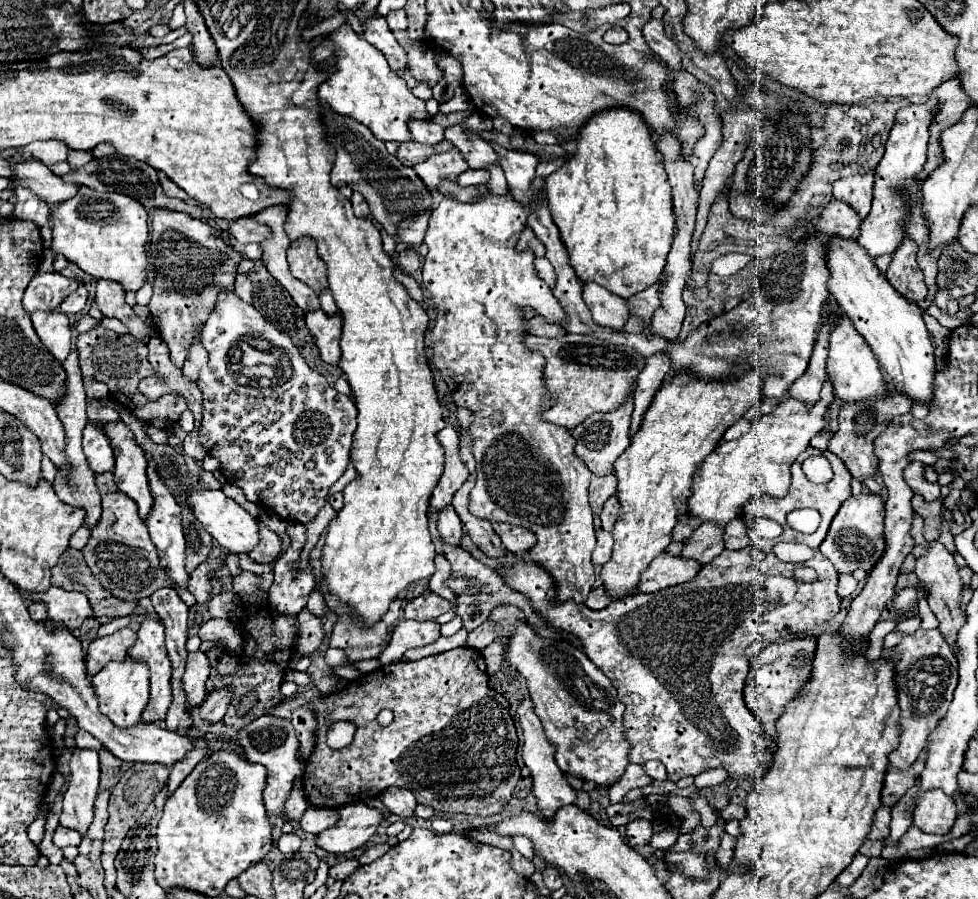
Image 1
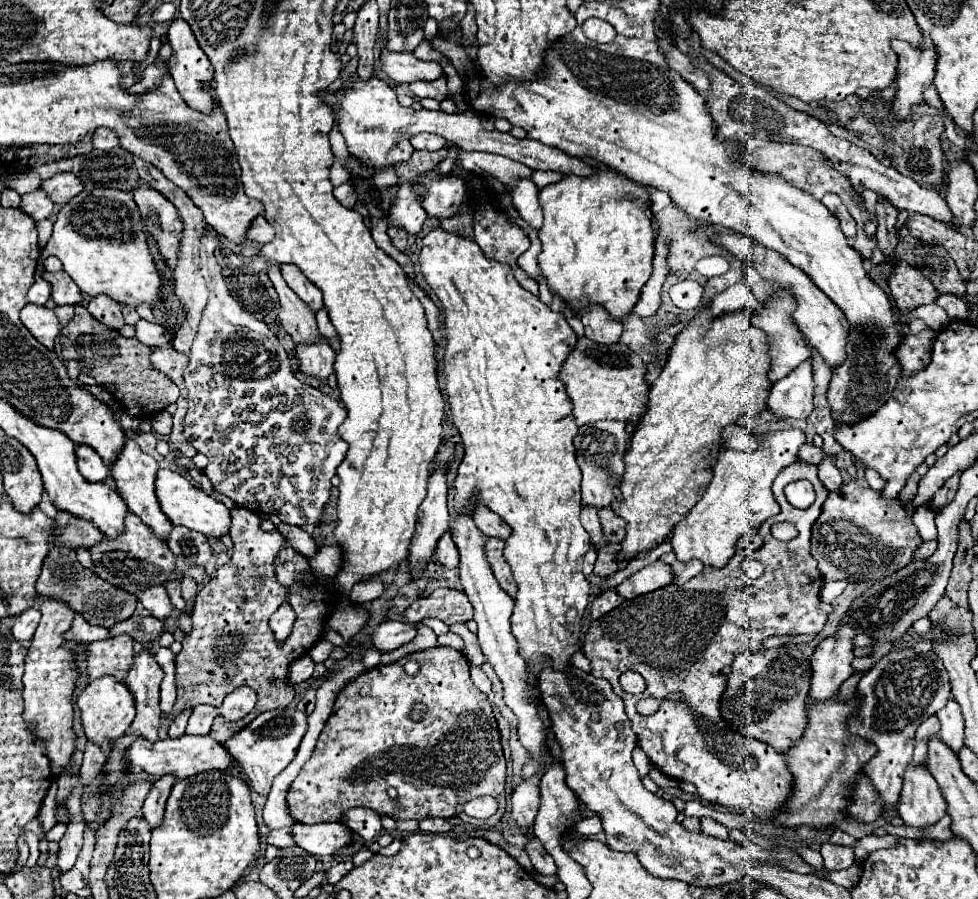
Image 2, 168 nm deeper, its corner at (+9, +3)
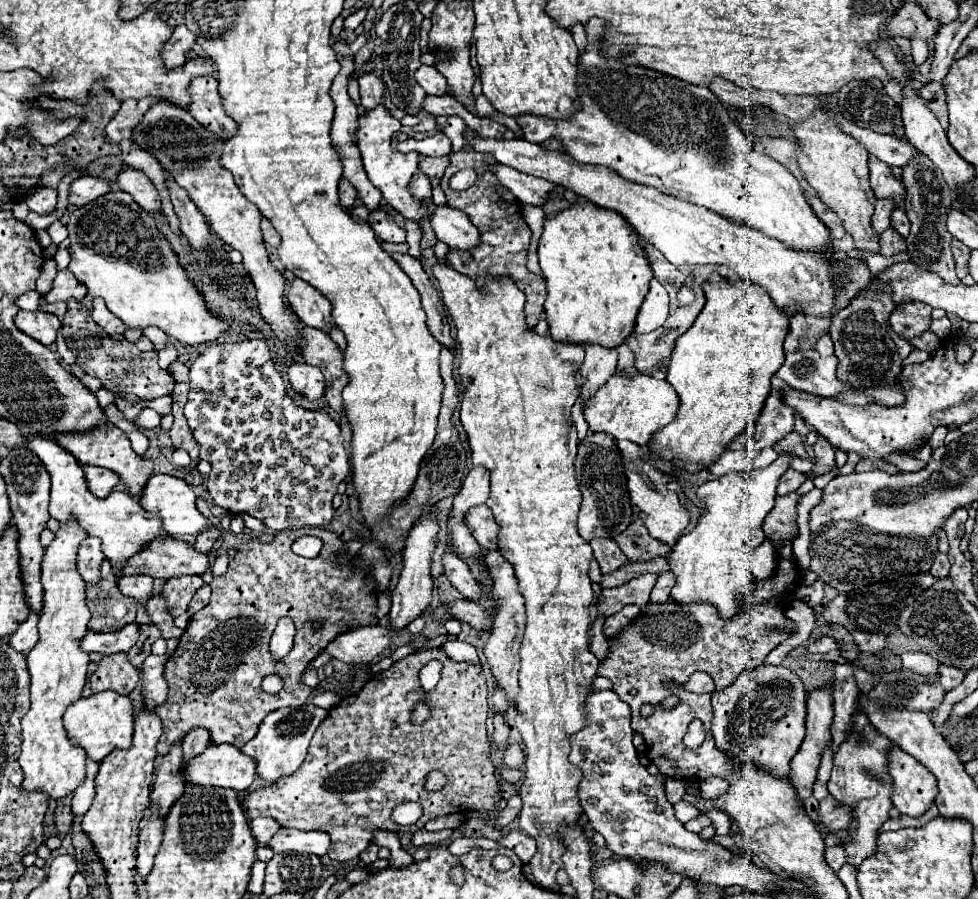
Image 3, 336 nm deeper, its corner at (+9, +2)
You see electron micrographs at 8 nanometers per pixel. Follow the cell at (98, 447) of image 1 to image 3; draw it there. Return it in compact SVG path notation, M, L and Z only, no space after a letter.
M83 466L83 472L87 478L89 490L99 498L105 498L113 490L113 486L119 482L119 476L115 472L109 472L99 466Z

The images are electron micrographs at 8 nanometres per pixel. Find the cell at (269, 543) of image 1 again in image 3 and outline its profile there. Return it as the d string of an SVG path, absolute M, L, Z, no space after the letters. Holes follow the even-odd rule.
M297 528L297 530L283 530L273 536L273 542L263 544L261 540L253 538L249 542L243 542L233 560L229 562L229 570L211 580L211 602L199 610L189 626L185 628L177 650L165 664L165 678L169 682L169 698L165 704L157 706L155 712L163 720L163 736L157 744L157 754L165 756L169 752L169 744L183 740L185 734L195 728L203 726L211 732L211 740L215 744L231 744L241 748L247 744L253 734L257 734L257 726L261 720L283 706L303 706L311 694L311 688L301 684L301 672L309 666L309 662L323 652L325 644L329 644L335 636L345 632L345 628L357 628L357 626L369 626L377 624L373 612L377 606L375 598L375 584L369 572L357 570L353 562L339 562L337 564L337 552L343 550L343 542L329 530L323 528ZM313 534L323 540L323 550L317 558L303 558L297 556L291 546L297 538ZM289 616L295 622L297 638L293 650L285 656L285 660L275 662L269 654L269 638L273 634L273 628L279 618ZM267 674L279 674L283 678L283 690L279 694L267 694L261 690L261 680Z

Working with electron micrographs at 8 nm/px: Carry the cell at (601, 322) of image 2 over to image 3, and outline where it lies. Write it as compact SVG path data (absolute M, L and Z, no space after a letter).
M585 344L585 360L581 366L583 376L583 392L581 398L587 400L593 392L609 380L609 376L617 370L617 348L607 348L599 344Z

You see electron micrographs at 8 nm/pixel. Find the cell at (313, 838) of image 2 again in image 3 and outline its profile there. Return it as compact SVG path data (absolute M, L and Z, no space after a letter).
M281 828L269 842L275 852L303 852L323 856L331 848L331 838L323 830L295 830L295 828Z

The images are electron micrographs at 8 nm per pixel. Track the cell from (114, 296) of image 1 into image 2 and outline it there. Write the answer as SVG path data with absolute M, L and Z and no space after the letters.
M97 295L97 297L93 297L93 299L89 301L89 305L87 305L87 311L89 311L97 321L101 321L103 325L107 325L107 327L111 327L111 329L115 329L115 331L119 331L119 329L125 325L123 315L121 315L121 307L119 307L113 299L109 299L107 295Z

